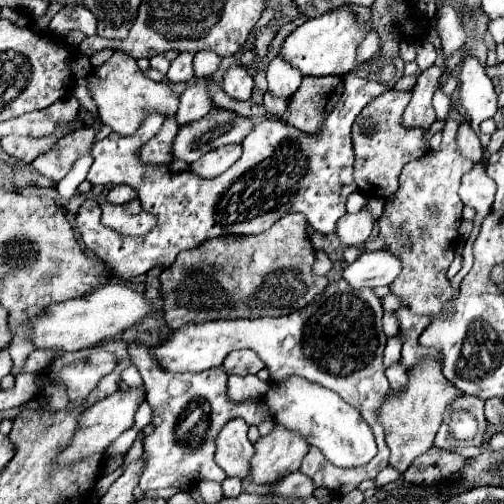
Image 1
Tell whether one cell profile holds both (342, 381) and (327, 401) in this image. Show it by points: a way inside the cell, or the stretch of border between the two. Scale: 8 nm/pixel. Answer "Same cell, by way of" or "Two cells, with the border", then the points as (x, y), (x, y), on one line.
Two cells, with the border (276, 384), (283, 383), (287, 378), (296, 376), (336, 392), (347, 404), (359, 410), (363, 420), (371, 427), (372, 433)

